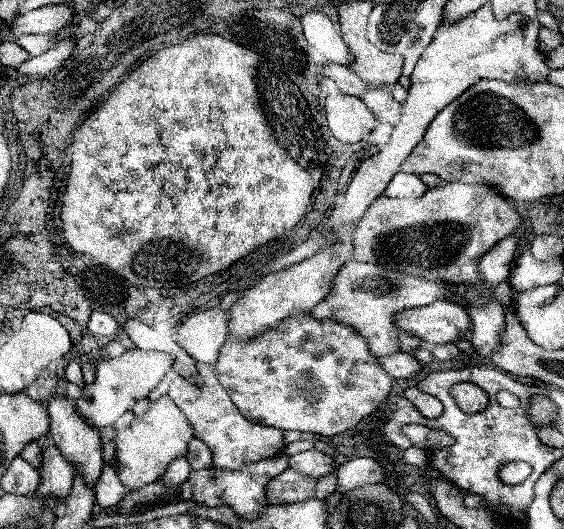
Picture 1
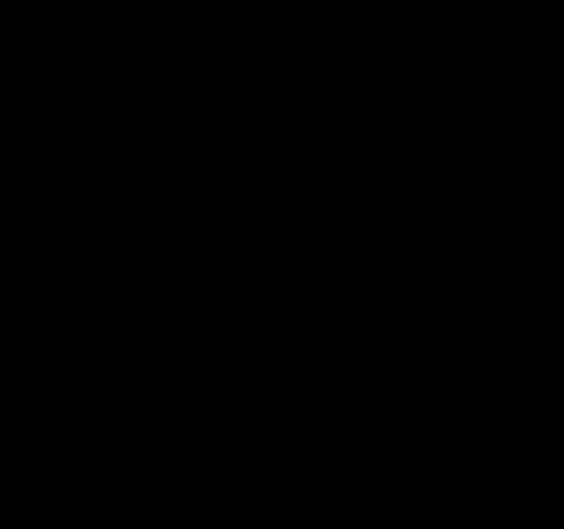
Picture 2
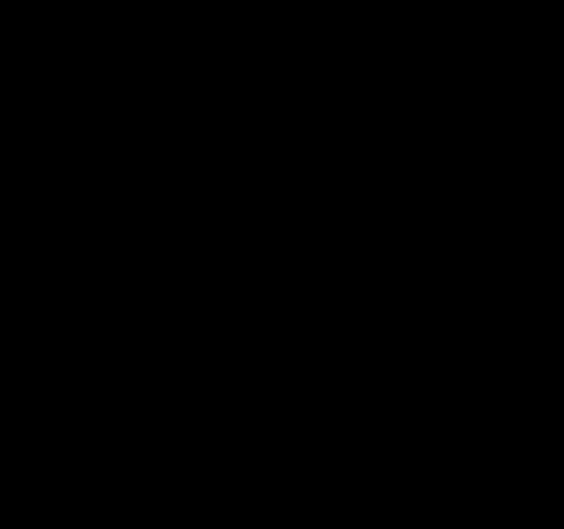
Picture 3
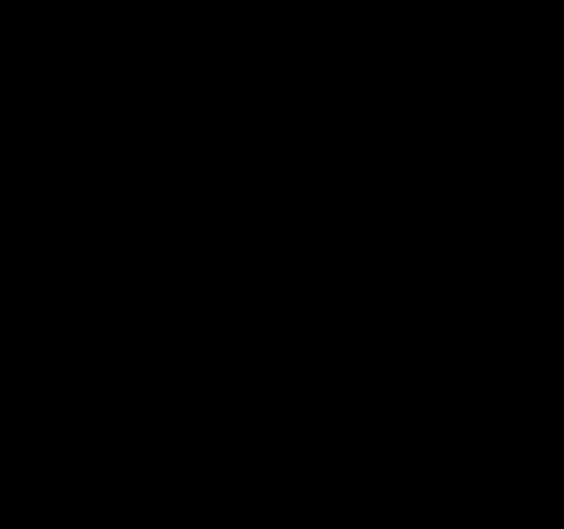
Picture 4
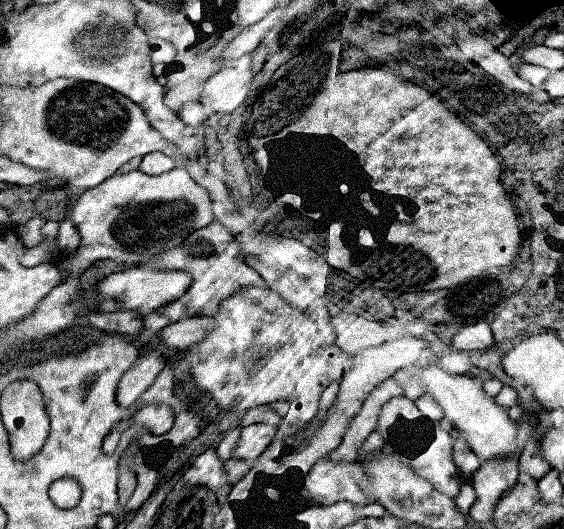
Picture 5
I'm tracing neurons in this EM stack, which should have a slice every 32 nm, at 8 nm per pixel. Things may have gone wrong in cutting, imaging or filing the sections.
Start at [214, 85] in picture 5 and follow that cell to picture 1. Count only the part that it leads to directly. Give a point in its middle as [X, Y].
[348, 119]

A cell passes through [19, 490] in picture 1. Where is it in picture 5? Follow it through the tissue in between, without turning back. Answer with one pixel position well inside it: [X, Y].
[550, 489]

